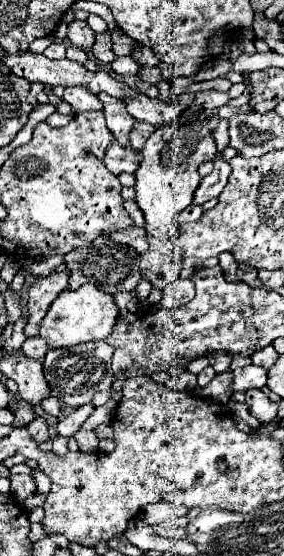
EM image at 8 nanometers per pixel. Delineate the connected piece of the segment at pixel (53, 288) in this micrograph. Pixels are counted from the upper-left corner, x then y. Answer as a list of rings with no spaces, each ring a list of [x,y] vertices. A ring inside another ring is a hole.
[[[70,271],[54,273],[44,279],[36,279],[36,283],[28,289],[28,323],[26,323],[26,337],[38,335],[38,323],[46,315],[52,301],[58,297],[60,291],[68,287],[68,275]]]

